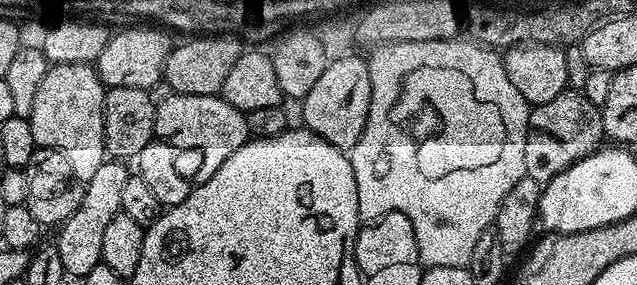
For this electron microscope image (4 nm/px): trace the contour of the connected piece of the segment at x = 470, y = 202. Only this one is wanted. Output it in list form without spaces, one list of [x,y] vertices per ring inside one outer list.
[[[470,38],[401,42],[400,44],[380,43],[372,52],[375,53],[367,60],[371,83],[369,114],[365,122],[365,130],[361,130],[361,138],[349,149],[353,178],[357,178],[357,206],[360,221],[375,222],[380,217],[390,214],[407,216],[413,231],[413,245],[419,251],[420,265],[429,268],[470,265],[473,246],[477,246],[477,238],[481,238],[481,234],[494,225],[495,216],[499,213],[505,194],[509,194],[509,190],[513,190],[513,186],[517,186],[517,182],[521,182],[521,178],[527,175],[525,142],[529,115],[528,102],[525,98],[521,98],[517,86],[509,82],[509,74],[505,74],[502,55]]]

